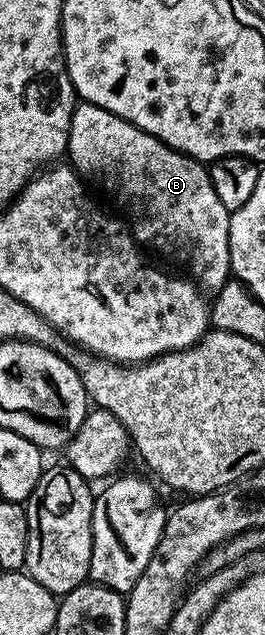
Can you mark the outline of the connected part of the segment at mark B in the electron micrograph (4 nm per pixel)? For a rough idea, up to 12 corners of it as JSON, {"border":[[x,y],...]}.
{"border":[[77,104],[66,157],[177,253],[201,290],[232,277],[230,210],[201,162]]}

